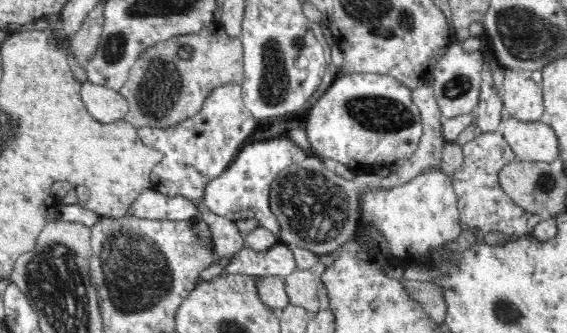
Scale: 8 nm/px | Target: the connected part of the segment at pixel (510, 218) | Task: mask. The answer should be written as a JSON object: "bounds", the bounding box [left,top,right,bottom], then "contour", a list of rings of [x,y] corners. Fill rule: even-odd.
{"bounds":[452,131,541,239],"contour":[[[496,131],[491,133],[480,133],[477,137],[473,137],[471,141],[467,141],[463,145],[464,162],[455,169],[452,175],[453,189],[457,196],[457,205],[460,213],[460,220],[470,227],[473,231],[479,229],[481,233],[505,233],[513,239],[525,238],[525,235],[534,231],[535,224],[541,220],[539,215],[533,215],[527,210],[519,207],[504,191],[499,183],[499,171],[503,169],[503,165],[511,163],[515,160],[511,146],[505,141],[505,138]]]}

